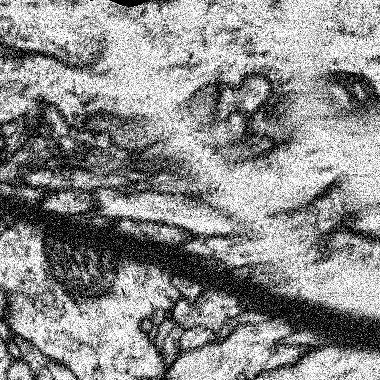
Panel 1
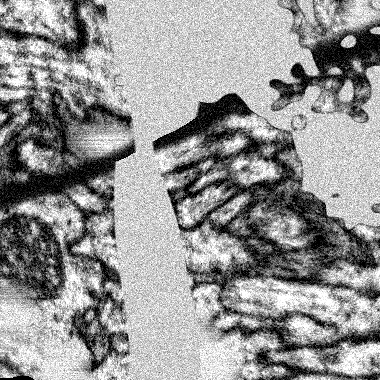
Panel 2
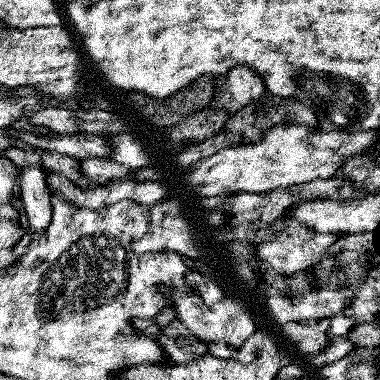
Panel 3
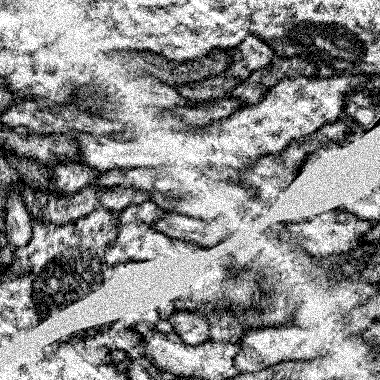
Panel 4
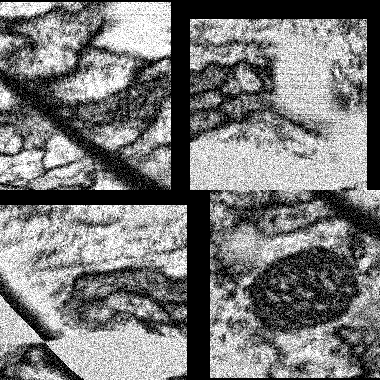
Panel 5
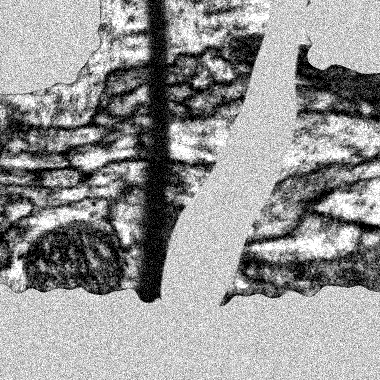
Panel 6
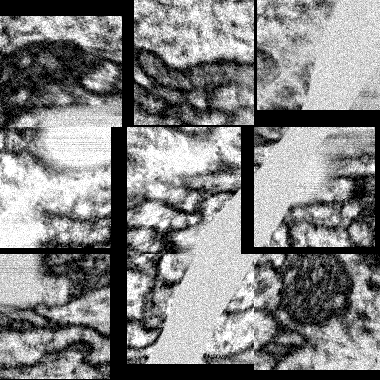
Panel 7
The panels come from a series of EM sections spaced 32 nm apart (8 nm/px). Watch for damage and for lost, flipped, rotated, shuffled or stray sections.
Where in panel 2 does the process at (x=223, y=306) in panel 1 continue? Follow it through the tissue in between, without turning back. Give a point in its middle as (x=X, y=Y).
(x=202, y=304)

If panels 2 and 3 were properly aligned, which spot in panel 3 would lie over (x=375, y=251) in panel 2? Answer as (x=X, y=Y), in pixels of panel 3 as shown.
(x=300, y=283)

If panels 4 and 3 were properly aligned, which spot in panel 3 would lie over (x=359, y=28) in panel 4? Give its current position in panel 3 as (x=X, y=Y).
(x=366, y=81)

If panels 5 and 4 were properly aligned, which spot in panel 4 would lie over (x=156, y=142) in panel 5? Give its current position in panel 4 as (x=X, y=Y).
(x=377, y=307)

